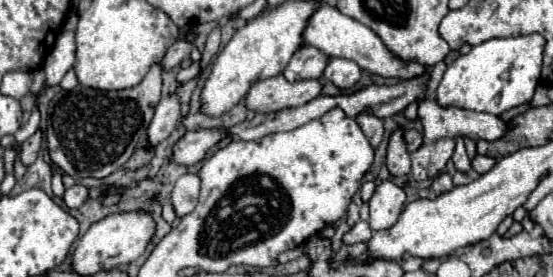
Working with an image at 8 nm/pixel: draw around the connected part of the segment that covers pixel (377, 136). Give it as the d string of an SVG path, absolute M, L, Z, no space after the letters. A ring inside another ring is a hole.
M360 114L356 118L356 122L360 124L362 132L366 134L368 142L372 144L372 148L376 148L384 136L384 126L382 126L382 120L376 118L376 116L370 116L370 114Z

